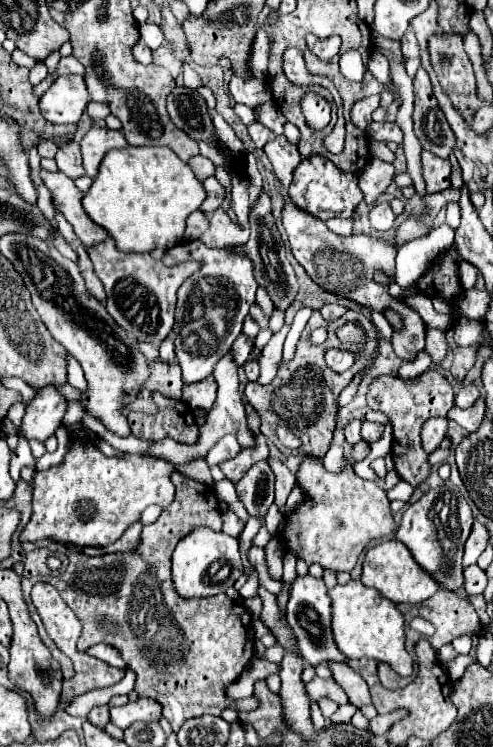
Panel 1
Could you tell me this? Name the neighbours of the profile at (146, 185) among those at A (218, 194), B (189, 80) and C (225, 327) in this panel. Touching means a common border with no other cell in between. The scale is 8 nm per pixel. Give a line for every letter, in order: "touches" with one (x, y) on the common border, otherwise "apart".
A: touches (206, 194)
B: apart
C: touches (174, 245)

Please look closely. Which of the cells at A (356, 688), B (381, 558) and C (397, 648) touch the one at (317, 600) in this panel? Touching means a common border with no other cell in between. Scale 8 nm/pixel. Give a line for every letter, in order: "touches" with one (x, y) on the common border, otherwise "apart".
A: touches (337, 661)
B: apart
C: touches (332, 627)

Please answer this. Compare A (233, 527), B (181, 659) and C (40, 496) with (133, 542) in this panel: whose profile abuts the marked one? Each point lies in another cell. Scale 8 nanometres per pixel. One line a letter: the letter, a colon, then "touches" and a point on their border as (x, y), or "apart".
A: apart
B: touches (133, 550)
C: touches (122, 533)

